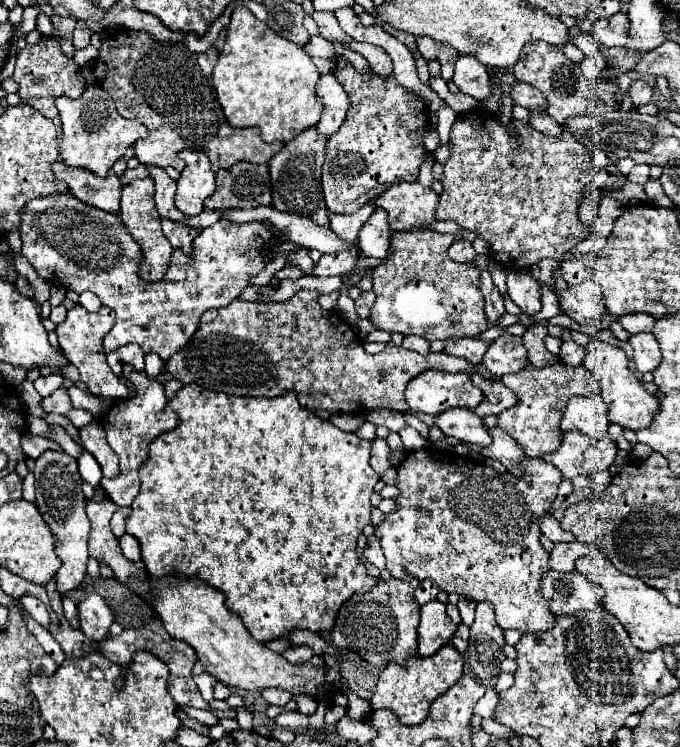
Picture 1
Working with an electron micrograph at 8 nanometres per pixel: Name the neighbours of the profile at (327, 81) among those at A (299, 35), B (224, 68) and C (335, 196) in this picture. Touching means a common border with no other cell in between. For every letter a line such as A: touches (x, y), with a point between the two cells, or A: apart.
A: apart
B: touches (318, 100)
C: touches (349, 103)

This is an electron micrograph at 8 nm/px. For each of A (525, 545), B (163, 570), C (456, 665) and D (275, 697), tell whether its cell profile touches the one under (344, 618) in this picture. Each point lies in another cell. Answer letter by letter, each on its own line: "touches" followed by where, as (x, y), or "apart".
A: touches (406, 576)
B: touches (347, 600)
C: touches (400, 664)
D: apart

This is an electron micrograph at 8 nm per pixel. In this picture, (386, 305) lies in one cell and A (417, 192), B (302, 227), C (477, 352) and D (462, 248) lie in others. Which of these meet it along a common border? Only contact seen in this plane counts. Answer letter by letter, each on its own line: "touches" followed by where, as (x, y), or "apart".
A: touches (405, 231)
B: apart
C: touches (462, 338)
D: touches (454, 260)

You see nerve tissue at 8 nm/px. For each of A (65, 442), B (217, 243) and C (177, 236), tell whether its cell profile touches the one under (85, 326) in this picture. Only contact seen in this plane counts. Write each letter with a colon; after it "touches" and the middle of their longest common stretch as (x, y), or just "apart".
A: apart
B: touches (110, 328)
C: apart

